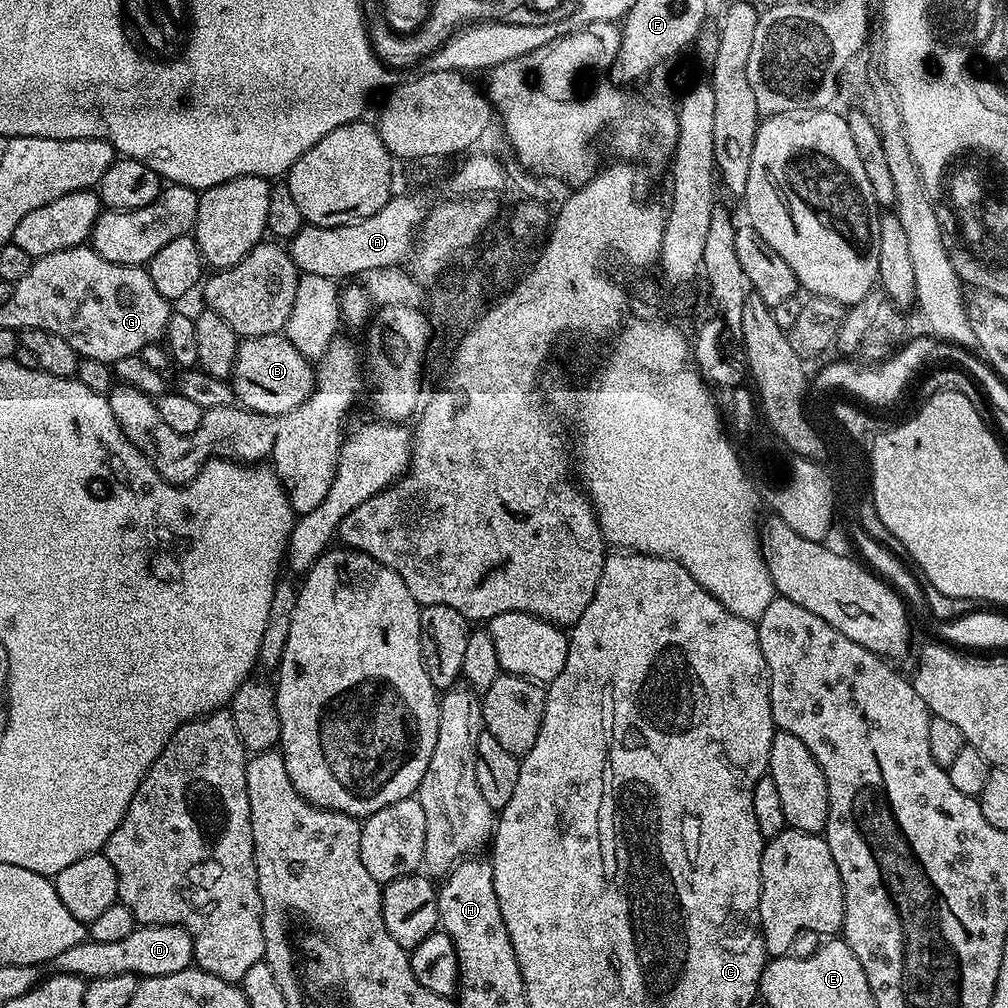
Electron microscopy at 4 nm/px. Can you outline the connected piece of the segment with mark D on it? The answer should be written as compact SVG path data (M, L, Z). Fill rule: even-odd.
M145 924L138 926L122 942L98 942L86 938L78 946L70 946L54 961L56 972L79 976L87 982L94 978L110 978L116 974L130 974L137 978L178 974L178 970L193 967L192 935L177 924Z

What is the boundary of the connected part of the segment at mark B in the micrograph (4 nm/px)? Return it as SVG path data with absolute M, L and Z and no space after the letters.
M275 332L241 339L230 383L236 391L237 401L249 412L282 418L310 398L316 385L316 373L313 361L298 354L294 342L290 342L287 336Z

